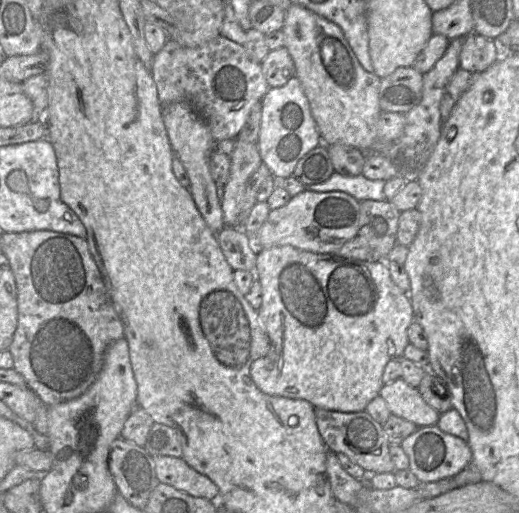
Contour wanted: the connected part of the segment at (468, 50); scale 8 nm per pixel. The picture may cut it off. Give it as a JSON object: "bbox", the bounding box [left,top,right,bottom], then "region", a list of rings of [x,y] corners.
{"bbox":[459,33,502,74],"region":[[[472,33],[464,38],[459,67],[471,74],[478,74],[492,66],[502,54],[494,40]]]}

